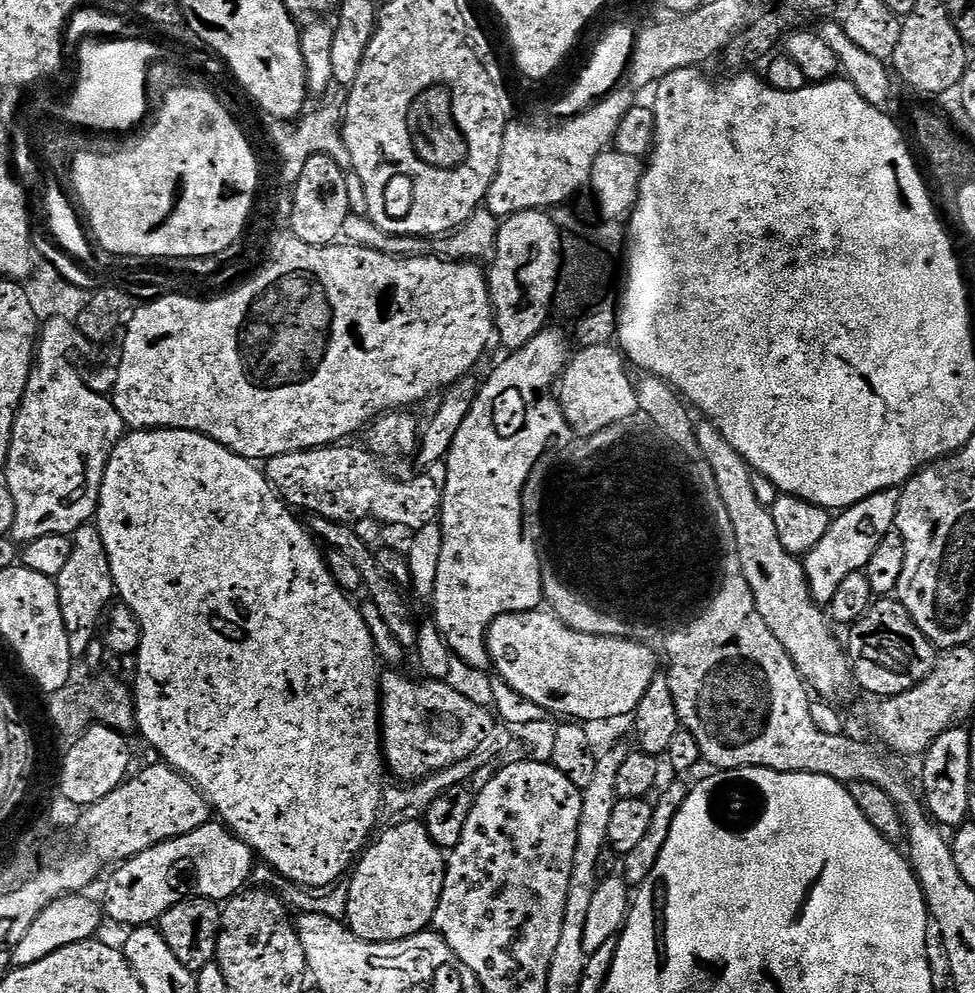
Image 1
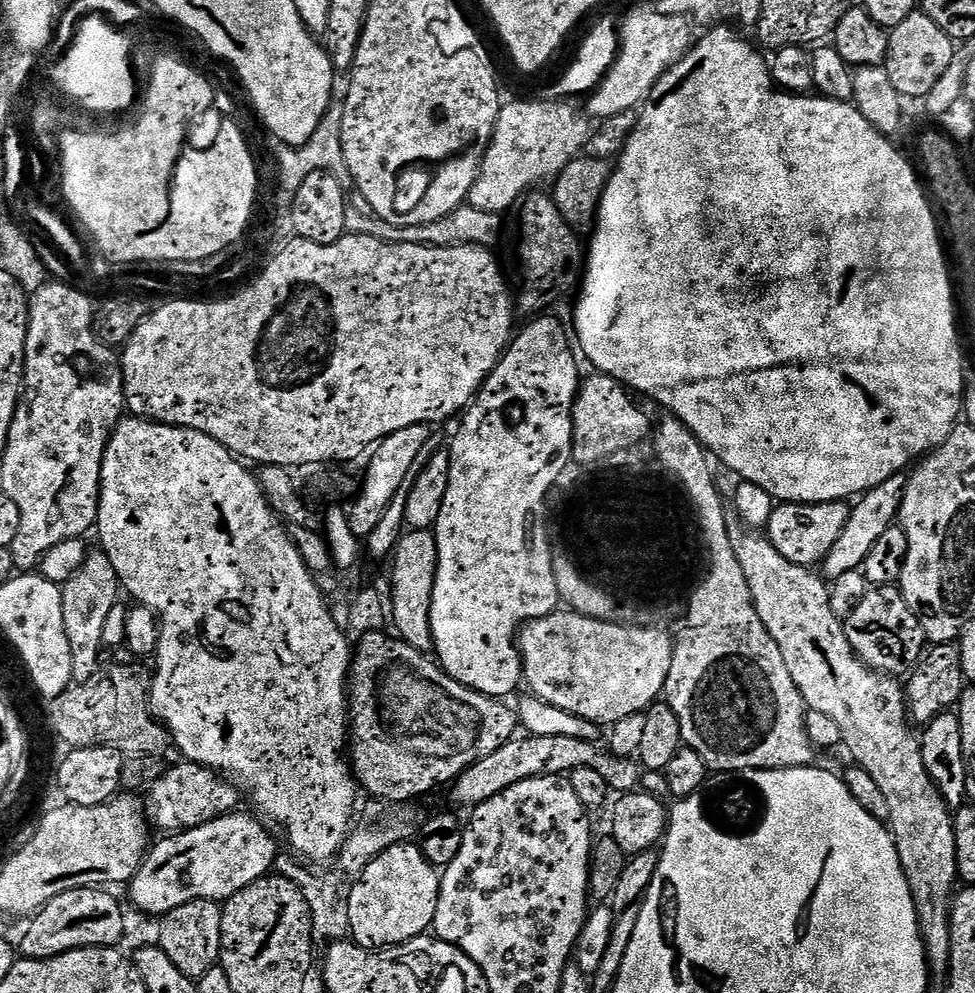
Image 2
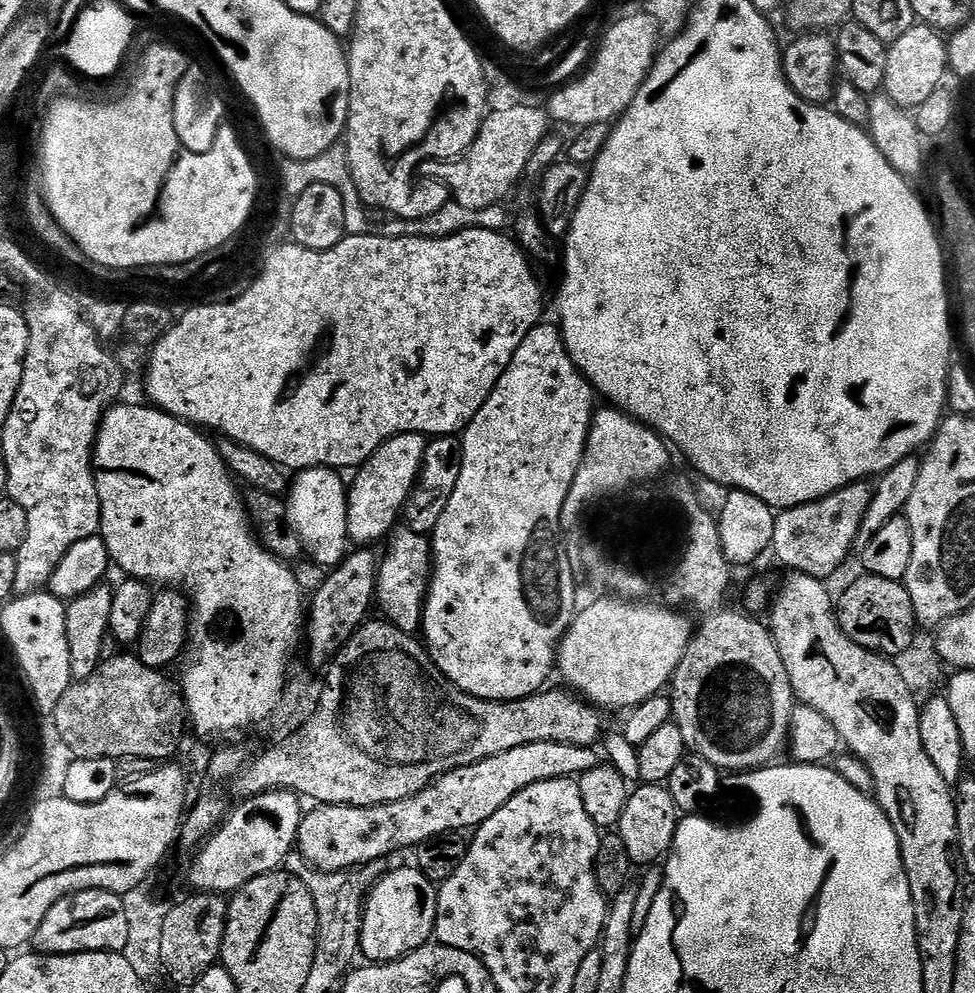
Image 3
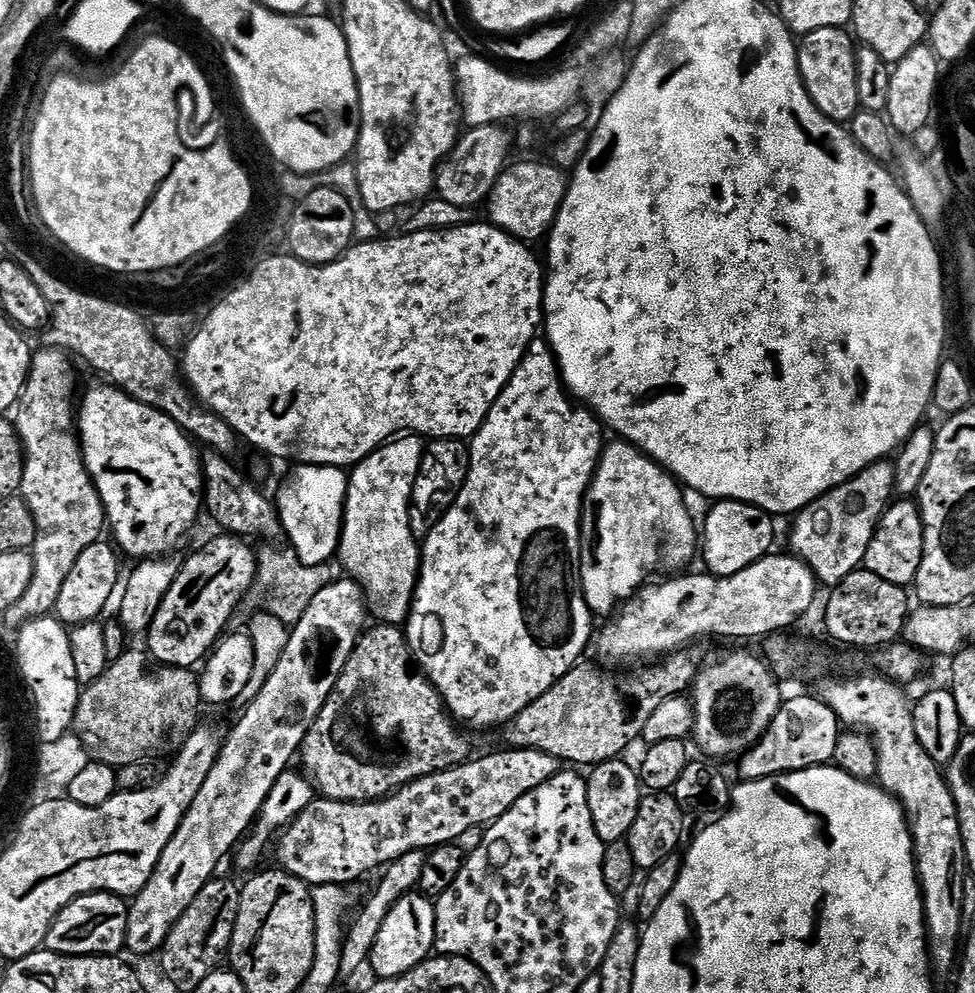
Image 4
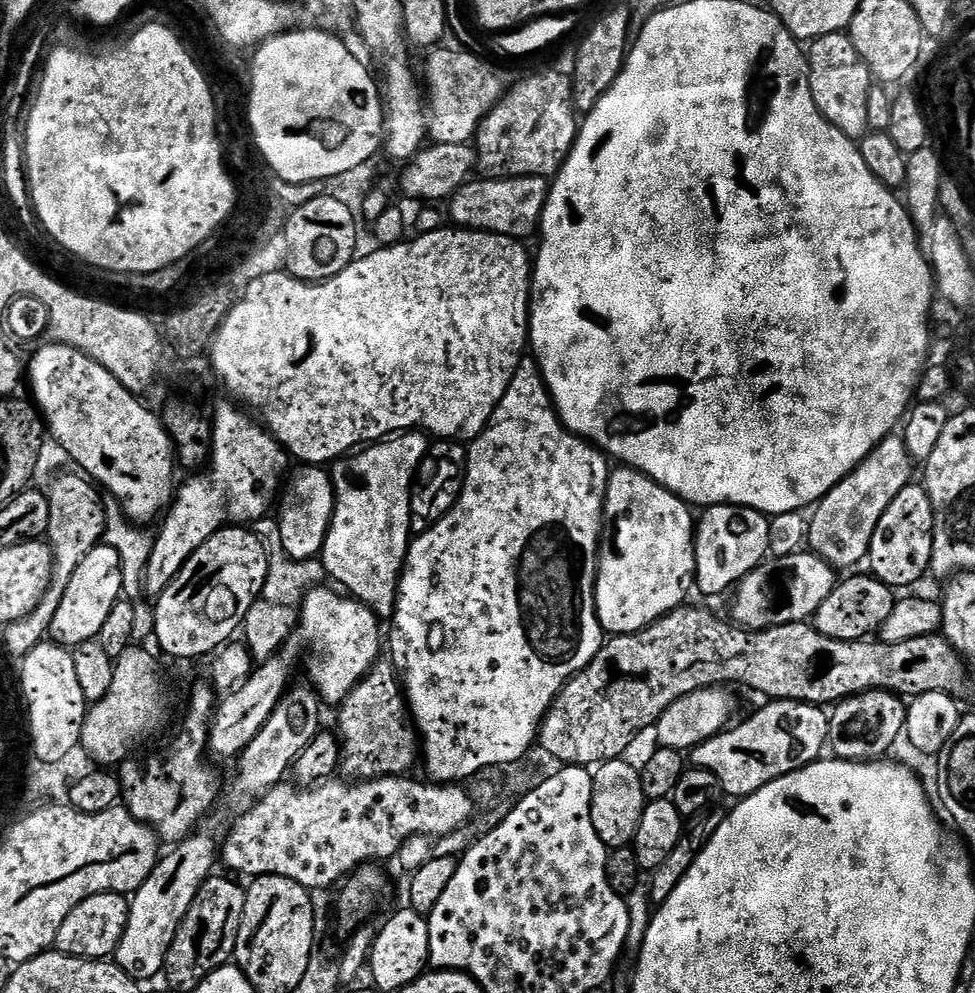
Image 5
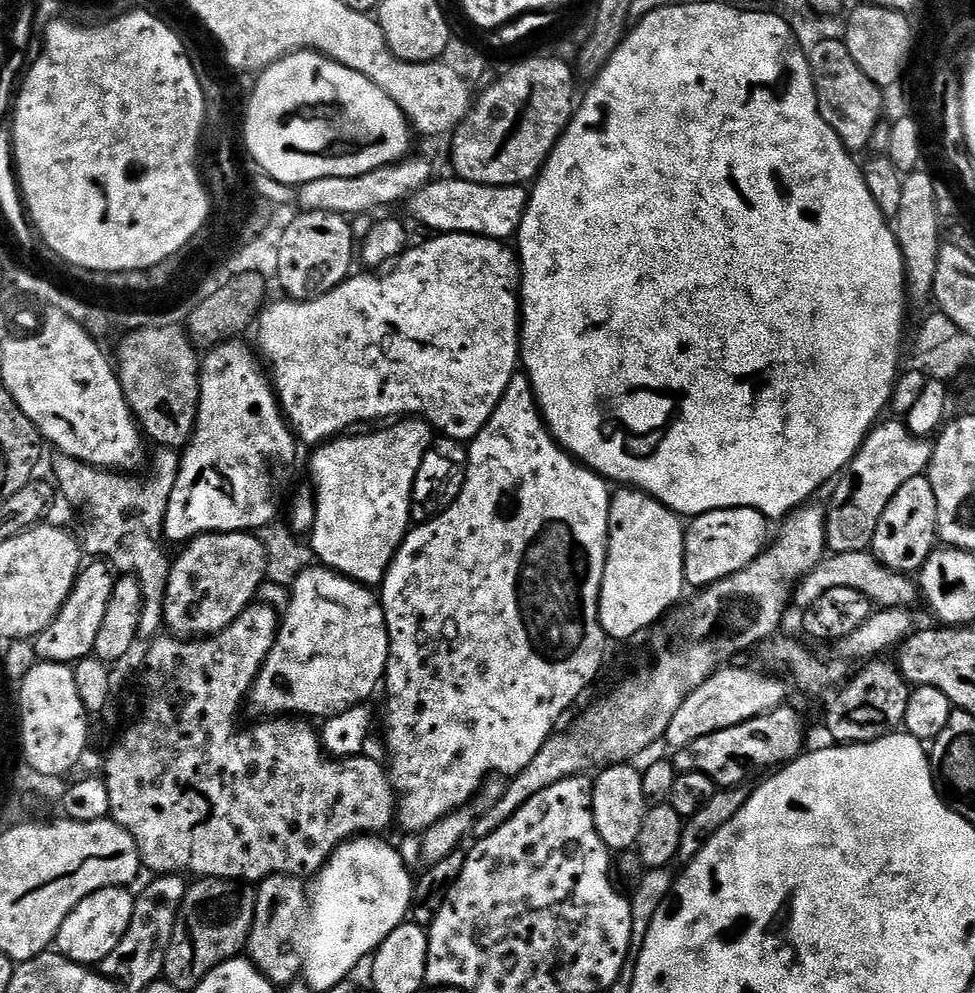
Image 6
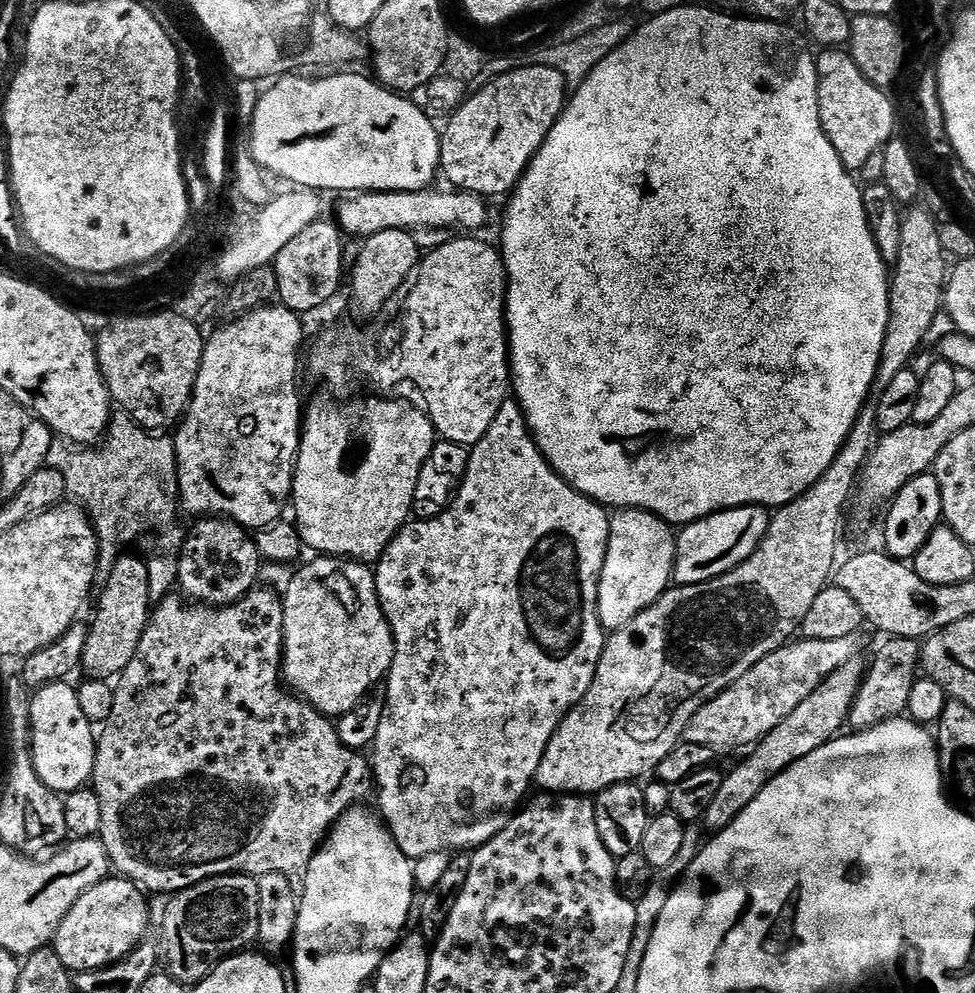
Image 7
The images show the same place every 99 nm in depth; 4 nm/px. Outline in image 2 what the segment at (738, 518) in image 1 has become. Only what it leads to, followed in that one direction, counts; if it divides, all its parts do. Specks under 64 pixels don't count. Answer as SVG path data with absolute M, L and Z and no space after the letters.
M744 535L748 536L741 540L739 537L736 553L738 562L742 562L742 574L746 574L746 582L750 582L750 594L756 603L758 618L762 618L762 626L766 626L770 638L778 642L778 650L782 650L782 658L786 658L786 670L790 670L790 678L794 678L794 686L798 686L805 705L811 711L830 714L830 718L834 718L843 747L848 747L849 754L857 760L853 761L862 769L863 775L874 778L878 790L882 790L884 802L888 806L890 831L896 841L900 869L906 874L906 882L914 898L928 967L933 973L947 973L952 963L950 930L954 893L958 885L956 825L953 813L948 813L949 801L940 795L924 765L921 737L908 729L910 717L905 689L899 679L875 672L860 661L844 633L844 620L836 617L831 610L830 588L823 575L815 576L812 568L803 568L782 558L782 554L778 554L778 550L774 550L772 543L763 535Z

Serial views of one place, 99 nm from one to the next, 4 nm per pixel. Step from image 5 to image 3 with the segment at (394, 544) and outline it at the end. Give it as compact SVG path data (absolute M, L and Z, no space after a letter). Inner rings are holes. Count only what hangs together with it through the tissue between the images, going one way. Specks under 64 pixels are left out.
M402 432L392 440L388 440L374 453L365 464L359 465L355 473L356 481L348 488L348 530L351 539L360 546L375 545L375 540L380 540L396 524L396 519L401 519L406 505L411 497L416 481L424 467L424 452L429 446L429 441L419 432ZM403 530L396 536L396 549L392 556L379 561L376 577L376 600L378 608L389 624L398 630L413 634L421 631L424 623L424 609L428 598L430 581L434 575L432 546L428 536L419 536L417 532Z

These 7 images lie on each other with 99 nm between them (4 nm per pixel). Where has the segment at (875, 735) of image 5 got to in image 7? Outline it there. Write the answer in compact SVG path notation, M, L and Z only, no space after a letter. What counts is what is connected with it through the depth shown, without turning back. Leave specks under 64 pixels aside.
M893 636L883 641L885 644L876 652L872 664L867 665L864 681L854 698L854 706L848 715L847 727L852 730L873 728L887 720L903 717L908 711L910 690L918 678L922 665L920 662L921 641Z

